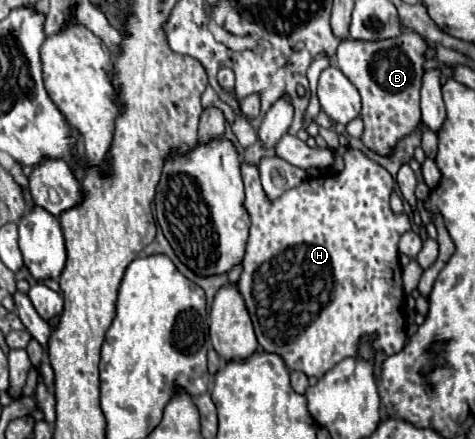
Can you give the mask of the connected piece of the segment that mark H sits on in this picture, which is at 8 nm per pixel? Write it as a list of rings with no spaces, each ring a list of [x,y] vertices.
[[[347,150],[347,160],[345,160],[345,168],[343,172],[335,172],[335,174],[325,174],[319,178],[305,178],[299,186],[287,190],[283,196],[269,200],[261,180],[259,180],[259,170],[253,164],[241,162],[241,178],[245,184],[245,208],[251,214],[251,222],[253,222],[253,230],[249,232],[249,240],[247,240],[247,252],[245,252],[245,260],[243,260],[243,272],[241,278],[237,282],[237,290],[241,292],[247,312],[253,320],[253,328],[255,328],[255,336],[259,346],[265,352],[271,354],[279,354],[285,362],[285,366],[289,370],[297,370],[307,374],[309,378],[323,378],[335,364],[339,364],[345,358],[353,358],[359,354],[359,346],[363,342],[363,336],[375,336],[371,340],[371,348],[373,350],[391,350],[399,352],[405,344],[405,314],[403,314],[403,284],[401,284],[401,266],[399,266],[399,250],[397,250],[397,242],[401,238],[403,232],[411,230],[409,218],[405,214],[393,214],[389,208],[389,196],[393,192],[395,180],[391,178],[391,174],[381,168],[377,162],[371,162],[363,152],[359,150]]]

